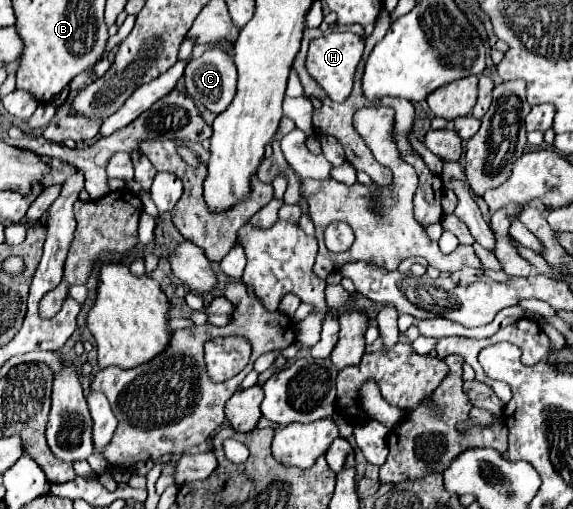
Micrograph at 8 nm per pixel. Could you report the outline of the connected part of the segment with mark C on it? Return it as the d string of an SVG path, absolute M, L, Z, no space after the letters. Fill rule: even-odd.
M208 49L184 69L186 95L200 101L214 115L222 113L236 95L236 69L228 53Z

